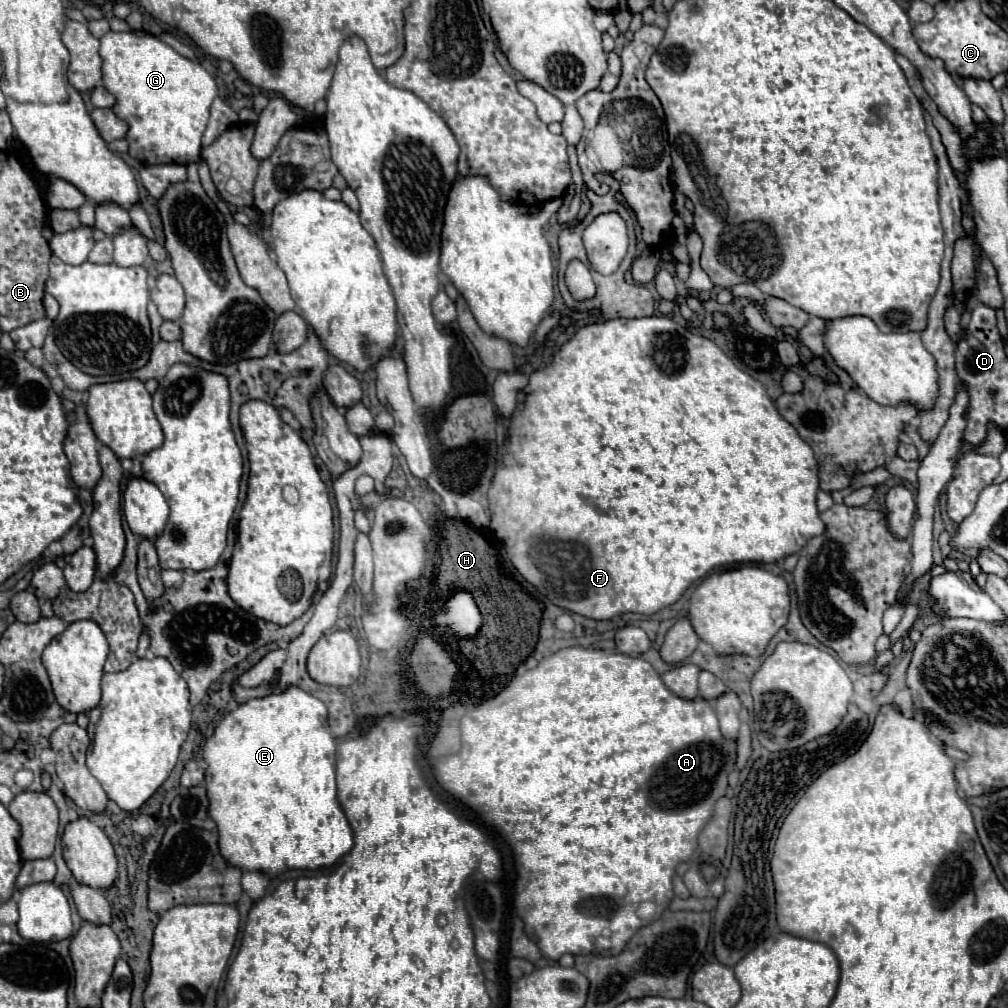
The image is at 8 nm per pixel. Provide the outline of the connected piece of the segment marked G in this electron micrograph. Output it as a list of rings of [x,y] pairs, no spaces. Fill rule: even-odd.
[[[109,30],[101,38],[103,58],[103,84],[117,98],[113,106],[115,114],[129,124],[127,142],[129,154],[143,164],[191,164],[201,156],[201,136],[209,120],[209,108],[217,96],[217,84],[213,76],[197,62],[175,52],[169,44],[155,38],[153,34],[135,32],[113,32]]]

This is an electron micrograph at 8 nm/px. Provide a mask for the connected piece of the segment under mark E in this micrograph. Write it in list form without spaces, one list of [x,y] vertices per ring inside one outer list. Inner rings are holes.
[[[287,686],[281,694],[269,694],[263,698],[253,698],[245,704],[239,704],[233,712],[229,712],[215,728],[213,736],[207,738],[203,748],[203,758],[207,762],[205,770],[205,784],[207,784],[207,796],[209,796],[209,816],[215,820],[219,830],[219,848],[223,858],[231,866],[239,866],[241,870],[261,870],[267,876],[277,876],[285,870],[299,868],[299,870],[319,870],[319,868],[331,868],[341,856],[345,856],[353,848],[353,830],[347,822],[347,816],[343,814],[339,800],[337,800],[337,786],[335,786],[335,740],[327,728],[327,706],[301,690],[299,686]]]

